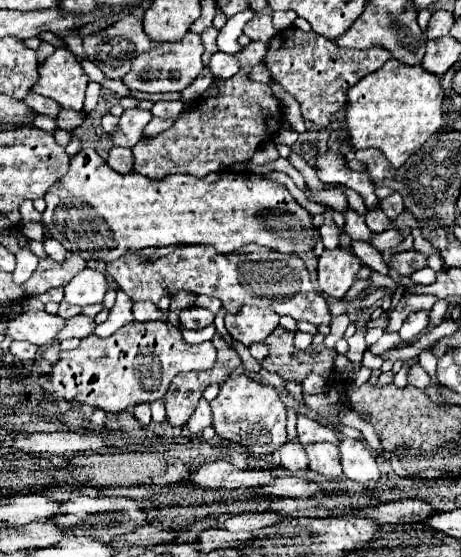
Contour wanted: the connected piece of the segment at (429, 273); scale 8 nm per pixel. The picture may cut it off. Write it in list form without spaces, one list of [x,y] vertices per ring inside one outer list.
[[[424,267],[424,269],[418,269],[410,275],[412,283],[418,283],[418,285],[428,285],[428,283],[434,283],[436,281],[436,273],[430,269],[430,267]]]

